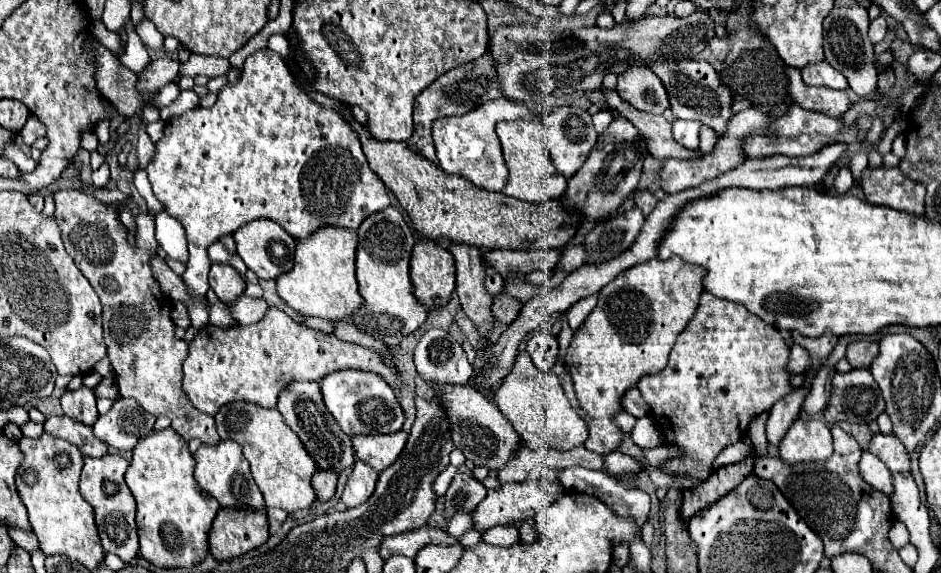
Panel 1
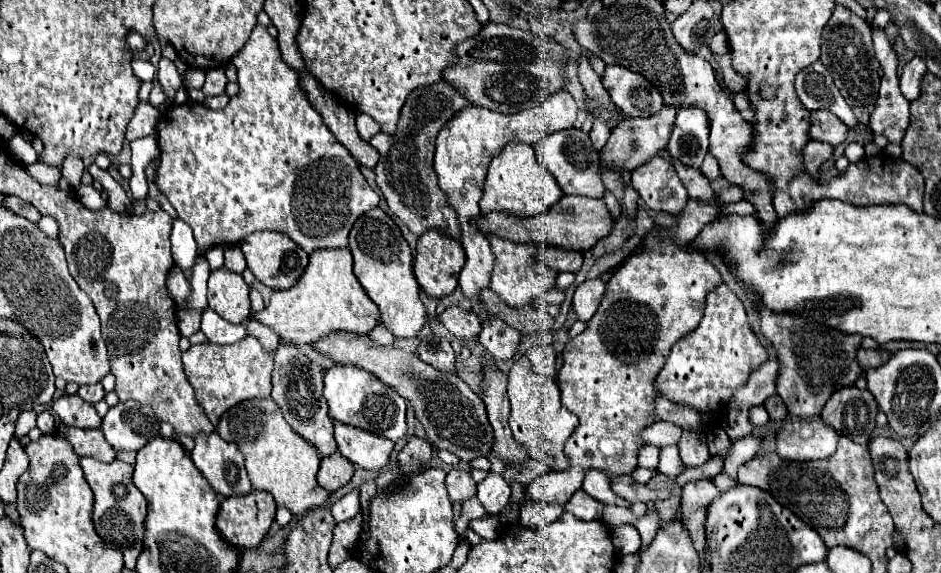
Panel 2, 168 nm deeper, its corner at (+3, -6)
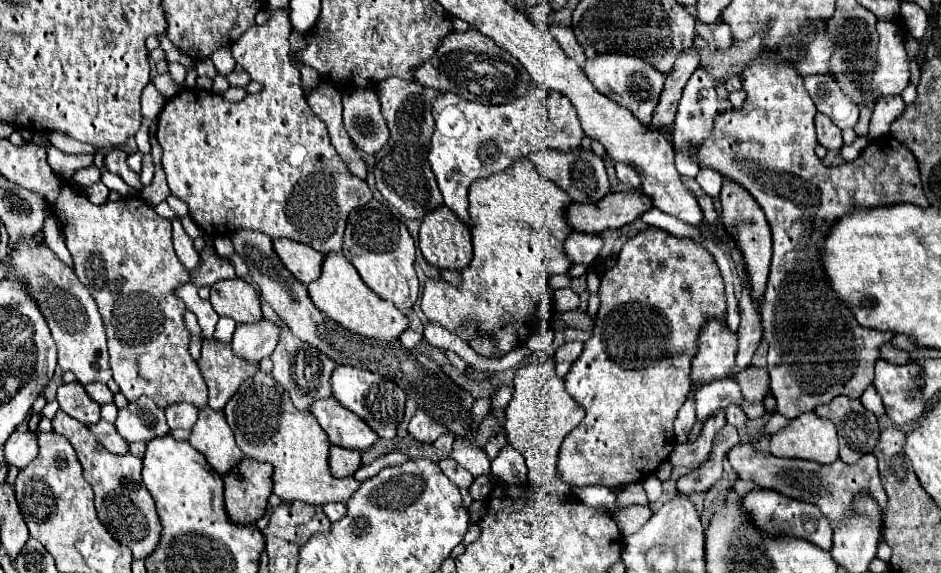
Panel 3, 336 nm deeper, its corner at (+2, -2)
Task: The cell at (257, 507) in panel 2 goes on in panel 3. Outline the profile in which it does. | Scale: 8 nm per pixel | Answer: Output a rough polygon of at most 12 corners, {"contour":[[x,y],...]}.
{"contour":[[242,459],[224,477],[236,525],[264,517],[272,465]]}

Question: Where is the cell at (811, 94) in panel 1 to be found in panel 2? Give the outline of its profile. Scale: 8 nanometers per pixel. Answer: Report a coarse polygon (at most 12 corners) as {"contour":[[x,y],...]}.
{"contour":[[811,113],[811,139],[837,147],[847,127],[833,113]]}

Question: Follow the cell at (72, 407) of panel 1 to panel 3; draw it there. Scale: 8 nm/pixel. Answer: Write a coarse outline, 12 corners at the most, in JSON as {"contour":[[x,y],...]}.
{"contour":[[80,383],[60,385],[64,413],[88,425],[100,421],[100,405]]}

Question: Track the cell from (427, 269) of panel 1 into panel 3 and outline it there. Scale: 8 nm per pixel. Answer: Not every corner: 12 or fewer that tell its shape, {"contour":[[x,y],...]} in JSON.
{"contour":[[448,207],[422,219],[420,251],[464,271],[472,235]]}

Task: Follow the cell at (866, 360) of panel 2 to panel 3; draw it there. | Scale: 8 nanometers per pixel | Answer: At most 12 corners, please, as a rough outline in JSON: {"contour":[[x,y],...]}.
{"contour":[[890,343],[880,347],[882,359],[904,365],[910,361],[906,351],[892,347]]}

